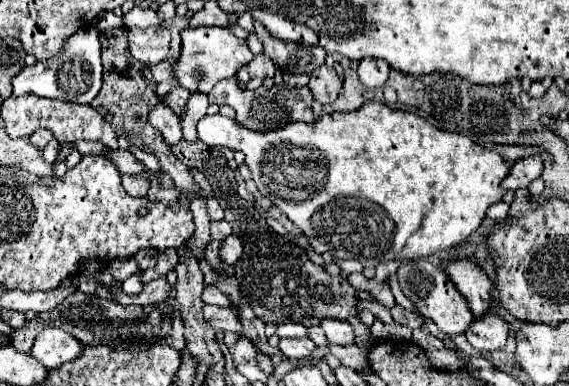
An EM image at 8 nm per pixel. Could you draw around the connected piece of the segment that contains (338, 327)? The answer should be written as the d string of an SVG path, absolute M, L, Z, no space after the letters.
M323 319L321 327L325 331L325 337L329 343L335 345L353 345L353 329L347 321L339 319Z

